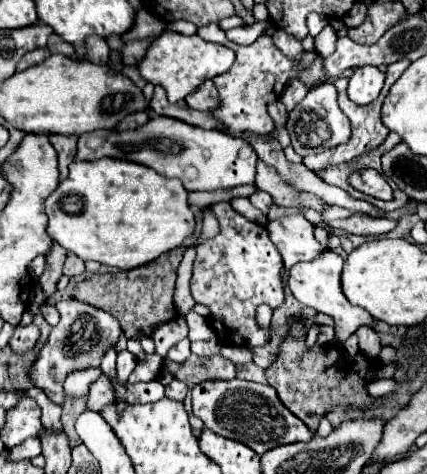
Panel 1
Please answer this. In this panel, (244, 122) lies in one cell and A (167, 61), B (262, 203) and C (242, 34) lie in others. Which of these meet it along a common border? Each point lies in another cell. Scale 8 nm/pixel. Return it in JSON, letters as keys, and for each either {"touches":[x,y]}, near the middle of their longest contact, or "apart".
{"A":{"touches":[225,46]},"B":"apart","C":{"touches":[240,44]}}

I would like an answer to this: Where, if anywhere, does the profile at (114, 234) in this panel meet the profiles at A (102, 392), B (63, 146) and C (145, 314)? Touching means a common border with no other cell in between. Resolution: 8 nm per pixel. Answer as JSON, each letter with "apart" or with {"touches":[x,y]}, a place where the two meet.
{"A":"apart","B":{"touches":[68,172]},"C":{"touches":[157,259]}}

